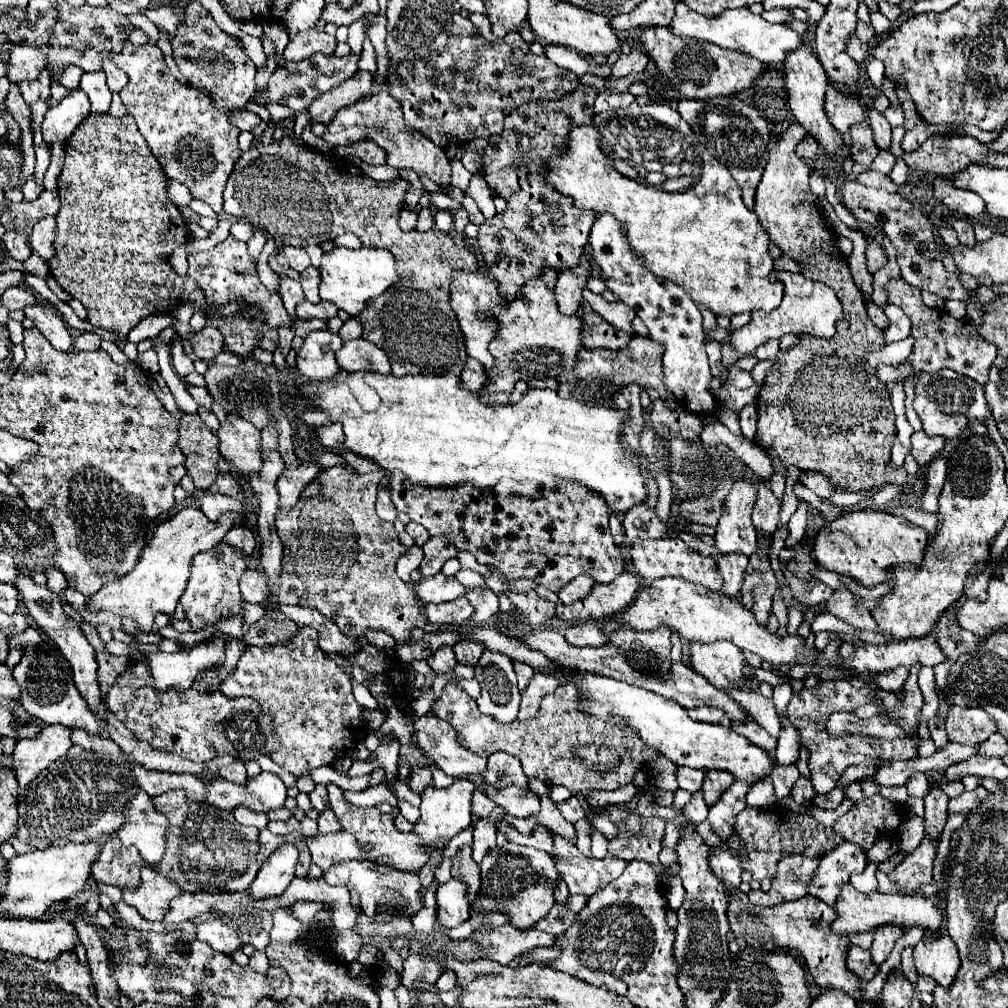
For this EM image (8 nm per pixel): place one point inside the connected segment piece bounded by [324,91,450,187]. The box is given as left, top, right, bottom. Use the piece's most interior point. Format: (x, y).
(379, 118)

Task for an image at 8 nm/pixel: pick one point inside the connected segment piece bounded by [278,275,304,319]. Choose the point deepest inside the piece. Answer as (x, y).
(291, 293)

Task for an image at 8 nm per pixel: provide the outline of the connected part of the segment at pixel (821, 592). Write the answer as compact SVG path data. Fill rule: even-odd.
M782 565L782 573L784 573L786 581L790 583L796 601L800 601L800 603L806 605L806 607L814 607L814 605L818 605L818 603L822 603L822 601L828 601L828 599L832 597L832 593L834 593L834 591L832 591L828 585L824 585L824 583L804 583L804 581L796 579L796 577L786 569L786 565Z

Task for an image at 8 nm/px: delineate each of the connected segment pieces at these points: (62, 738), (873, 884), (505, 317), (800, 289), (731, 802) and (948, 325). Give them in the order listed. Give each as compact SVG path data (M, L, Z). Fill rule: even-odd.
M48 725L40 731L36 739L20 739L12 757L20 787L26 787L40 771L44 771L52 761L64 757L72 747L70 727Z
M870 863L867 865L864 873L851 875L850 883L852 883L852 886L855 889L862 891L862 893L874 893L874 891L877 891L878 886L878 882L875 876L877 870L878 864Z
M542 277L530 279L520 297L514 299L508 307L496 307L490 311L496 321L500 321L500 329L496 341L490 343L490 353L496 359L496 367L488 371L488 389L494 391L510 391L522 379L546 379L556 377L562 371L574 369L578 361L578 353L582 349L584 337L584 319L580 313L564 315L558 309L554 289L544 283Z
M780 271L778 279L784 283L784 299L782 305L776 311L754 311L752 321L744 325L742 329L734 331L730 337L732 347L740 355L752 355L756 347L770 339L780 339L786 333L808 333L816 337L832 337L836 333L836 323L842 319L842 305L840 299L836 297L834 289L828 285L808 279L802 273L790 273L790 271Z
M736 779L734 785L720 797L720 801L710 807L708 823L720 839L728 839L734 833L734 819L742 809L746 809L746 793L748 785L738 783Z
M890 279L886 283L888 303L902 307L902 311L912 321L912 337L914 347L906 363L912 367L912 377L916 379L920 373L936 373L940 369L954 369L956 373L968 375L978 383L988 381L988 369L996 359L996 347L980 337L970 319L954 319L942 309L930 309L922 303L922 291L908 285L904 279Z

